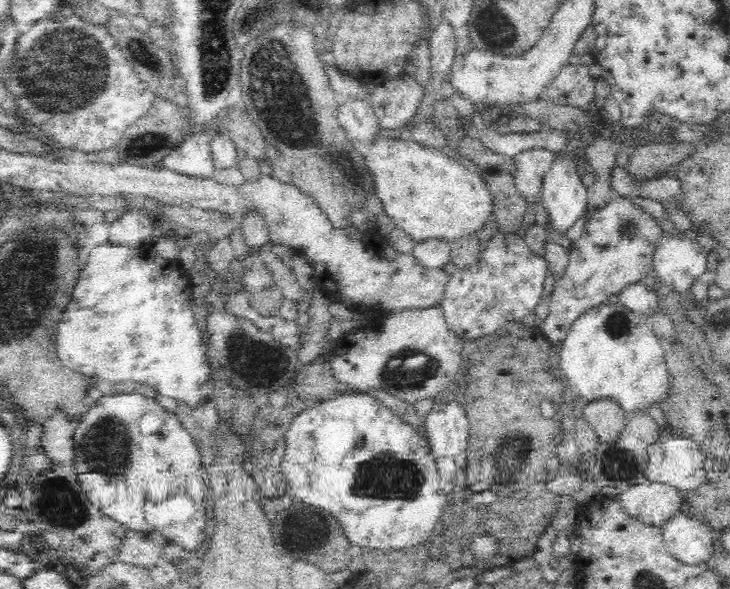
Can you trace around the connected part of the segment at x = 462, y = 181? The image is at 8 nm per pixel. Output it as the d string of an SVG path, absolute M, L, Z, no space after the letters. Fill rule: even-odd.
M412 136L395 139L392 139L392 137L378 137L372 144L369 144L367 148L368 150L366 150L364 156L366 156L366 164L368 164L368 168L372 170L374 180L376 180L376 194L378 194L378 198L384 202L384 210L386 210L386 214L388 214L390 218L394 218L394 226L404 230L406 234L409 234L413 238L414 242L419 243L428 239L440 239L452 244L455 240L474 235L474 232L478 232L480 228L484 228L488 216L494 212L493 196L490 189L487 187L483 173L470 172L470 170L466 169L466 167L459 161L445 155L441 149L425 147L414 141Z

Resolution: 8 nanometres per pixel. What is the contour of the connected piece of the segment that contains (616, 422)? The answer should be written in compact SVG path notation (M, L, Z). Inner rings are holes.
M612 399L589 401L583 419L596 434L600 443L615 443L626 428L628 414Z

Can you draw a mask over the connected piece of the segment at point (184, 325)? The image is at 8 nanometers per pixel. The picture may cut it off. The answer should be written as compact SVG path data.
M102 244L102 246L96 246L92 252L90 252L90 258L88 258L88 264L86 268L82 270L80 274L80 280L76 284L76 290L72 294L72 302L68 304L68 310L64 312L64 318L62 322L58 324L58 336L56 336L56 344L58 344L58 356L60 360L76 370L76 372L82 372L86 376L100 376L100 378L106 378L106 380L112 380L112 382L124 382L124 380L134 380L134 382L142 382L142 384L148 384L148 386L154 386L156 392L164 396L170 396L177 401L178 405L188 406L191 409L196 409L202 403L210 401L214 397L214 390L216 385L210 383L212 379L212 370L204 356L204 346L206 346L205 334L198 330L196 321L194 320L194 312L190 308L190 301L192 300L192 289L190 279L187 278L182 266L178 260L169 261L163 259L154 250L151 244L144 245L138 248L132 248L131 246L120 246L110 244Z

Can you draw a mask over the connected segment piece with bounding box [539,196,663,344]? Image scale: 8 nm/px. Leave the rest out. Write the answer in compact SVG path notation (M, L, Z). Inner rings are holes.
M613 196L605 207L596 210L586 222L574 252L569 253L564 274L556 280L548 297L548 316L539 329L549 343L566 341L573 322L579 316L614 300L626 286L640 282L648 272L652 272L652 254L662 232L656 218L634 204L631 198Z

